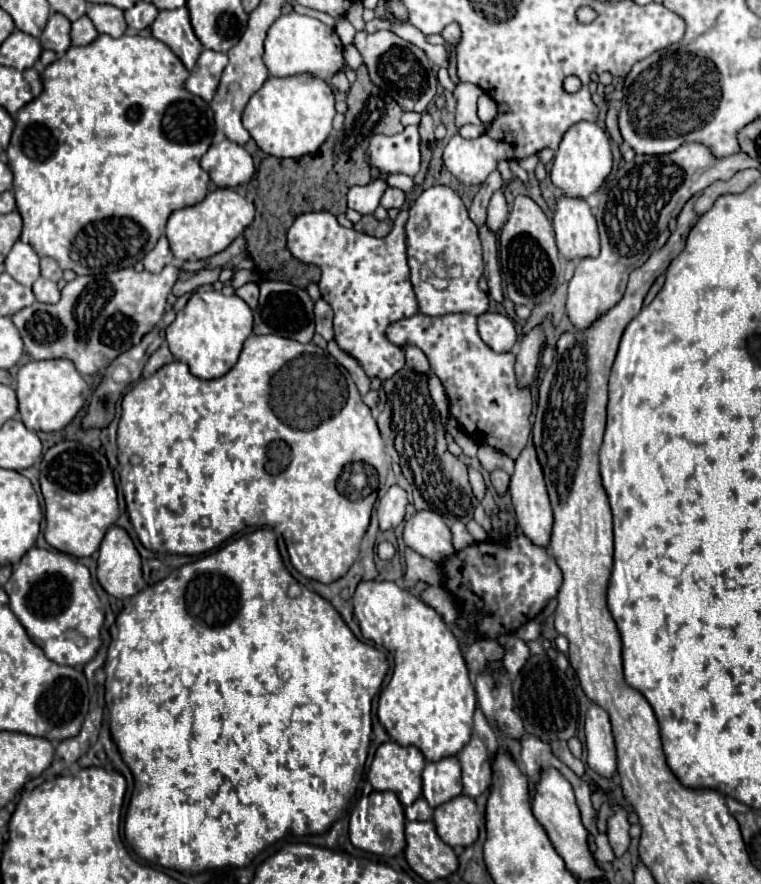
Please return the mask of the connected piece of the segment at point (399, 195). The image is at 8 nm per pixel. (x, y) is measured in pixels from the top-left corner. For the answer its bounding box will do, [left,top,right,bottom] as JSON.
[380,189,404,209]

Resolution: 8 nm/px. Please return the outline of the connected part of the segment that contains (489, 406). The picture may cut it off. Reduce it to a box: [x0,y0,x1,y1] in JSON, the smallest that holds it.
[388,313,532,459]

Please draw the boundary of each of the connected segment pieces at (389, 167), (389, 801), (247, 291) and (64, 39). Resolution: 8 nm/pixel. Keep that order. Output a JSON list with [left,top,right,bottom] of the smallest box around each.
[[366,125,420,177],[350,791,406,857],[234,283,258,309],[40,13,70,57]]

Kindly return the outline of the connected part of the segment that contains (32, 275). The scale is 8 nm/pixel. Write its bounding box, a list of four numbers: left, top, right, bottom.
[4,241,40,287]

